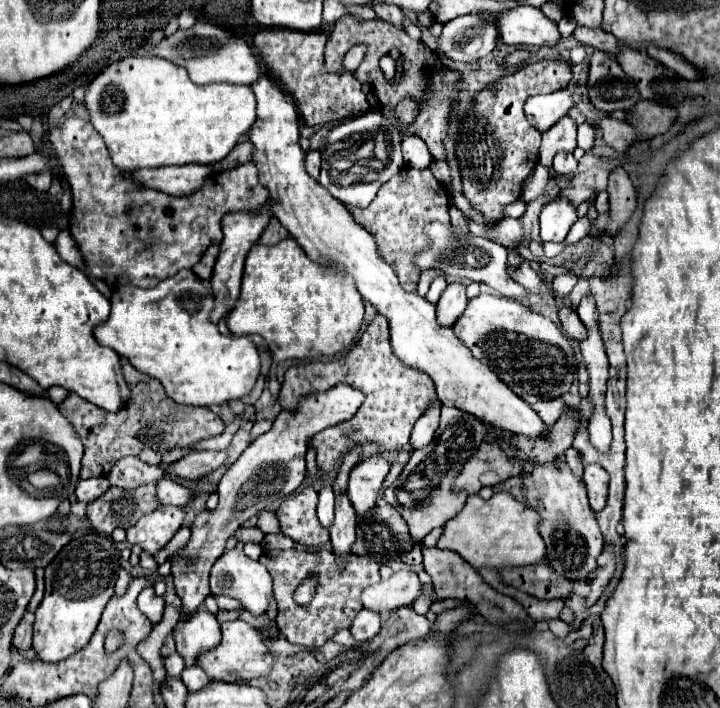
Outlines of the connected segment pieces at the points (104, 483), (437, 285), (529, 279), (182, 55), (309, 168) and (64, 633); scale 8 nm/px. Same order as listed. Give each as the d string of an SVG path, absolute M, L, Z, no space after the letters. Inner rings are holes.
M106 476L92 478L92 480L80 480L76 486L76 498L82 502L92 502L98 496L102 496L110 488L110 482Z
M443 276L435 278L430 284L429 290L426 294L427 300L433 304L436 304L447 285L448 283Z
M524 260L518 268L516 268L516 274L512 276L516 282L520 282L522 286L526 286L528 290L532 290L532 292L536 292L536 290L540 290L540 278L538 278L538 274L530 268L530 262L528 260Z
M198 20L188 30L178 30L166 38L162 38L158 44L152 46L150 38L142 42L142 48L152 54L166 60L176 62L176 66L184 66L188 70L188 76L192 82L198 84L210 84L210 82L230 82L230 84L244 84L250 86L260 76L258 60L254 58L250 46L230 32L226 32L222 26L216 26L206 20Z
M310 150L306 154L306 172L312 178L318 178L318 172L320 172L320 152L318 150Z
M100 534L76 536L58 558L46 566L46 594L36 610L34 620L34 652L42 662L60 662L82 650L104 612L104 606L114 594L114 584L120 568L120 556L112 540Z

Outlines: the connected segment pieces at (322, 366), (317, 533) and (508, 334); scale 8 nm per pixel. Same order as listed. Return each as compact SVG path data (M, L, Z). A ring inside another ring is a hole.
M376 314L372 318L362 338L358 340L358 344L346 356L336 358L332 362L312 362L312 364L290 368L286 372L278 402L282 404L282 408L294 410L302 396L314 390L318 392L328 390L340 382L346 382L362 390L366 394L366 400L352 420L326 428L310 440L310 444L316 448L318 466L324 472L332 472L338 466L338 462L342 462L342 456L348 452L348 448L358 444L360 446L376 444L384 450L404 448L410 440L414 422L428 410L428 402L432 404L436 400L436 388L432 386L432 380L428 378L428 374L420 374L420 370L404 366L392 354L392 348L388 342L388 320L382 314Z
M306 488L300 494L286 498L276 510L280 532L302 546L322 546L330 540L330 534L316 516L318 494L314 488Z
M480 294L454 324L454 334L524 402L554 400L566 394L578 372L578 356L568 336L546 316L532 308L494 294Z

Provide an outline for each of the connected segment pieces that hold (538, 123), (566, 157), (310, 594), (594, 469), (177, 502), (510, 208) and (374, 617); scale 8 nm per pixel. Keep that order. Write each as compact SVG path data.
M558 90L558 92L544 94L544 96L528 98L528 102L524 104L524 112L526 112L528 122L536 130L546 132L562 116L566 116L572 106L574 106L572 94L568 90Z
M558 152L554 156L554 170L560 174L560 176L570 176L576 172L576 158L572 156L572 152Z
M308 576L308 580L304 580L298 590L296 590L296 604L310 604L310 600L314 598L314 592L316 592L316 576Z
M588 464L584 468L584 482L588 488L590 508L594 512L600 512L606 506L608 498L608 472L600 464Z
M158 480L158 500L166 506L186 506L190 500L194 500L198 496L198 492L188 490L180 484L176 484L174 480Z
M519 198L516 202L506 206L504 210L504 218L518 219L526 211L527 204Z
M362 608L362 610L358 612L358 616L354 618L350 632L352 632L352 636L356 638L358 644L364 644L364 642L372 640L372 638L380 632L380 626L382 626L380 614Z

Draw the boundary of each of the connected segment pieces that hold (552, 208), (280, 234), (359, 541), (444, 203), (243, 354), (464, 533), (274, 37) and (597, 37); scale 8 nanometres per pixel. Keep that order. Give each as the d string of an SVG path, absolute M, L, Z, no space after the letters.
M552 196L540 212L540 236L544 242L564 242L570 228L578 220L576 206L570 198Z
M272 216L270 218L270 222L268 222L268 226L266 226L266 230L262 232L262 236L260 236L260 244L278 244L280 240L284 240L284 238L288 238L290 234L280 226L280 222L276 222L276 218Z
M378 498L368 514L358 516L356 542L352 546L354 554L386 564L388 560L400 560L408 550L412 550L412 542L408 538L406 522L392 506L388 506L388 502Z
M404 166L400 174L396 174L396 178L390 178L380 188L380 194L372 200L370 206L366 208L348 206L348 212L352 214L352 218L356 218L356 222L360 222L360 226L364 226L376 238L376 244L380 246L380 256L384 258L384 262L394 266L402 288L406 292L416 292L420 272L416 270L412 258L418 250L422 250L428 244L428 238L424 236L422 228L426 220L438 220L444 224L450 222L448 206L450 206L448 192L444 184L440 184L432 176L430 168L416 170Z
M180 270L150 290L120 286L112 292L110 304L112 312L108 320L94 328L96 342L128 358L130 364L142 374L156 378L174 402L188 406L214 406L238 400L252 390L260 374L260 352L246 336L222 336L218 326L208 320L214 306L214 296L192 270Z
M498 492L490 500L468 496L464 508L444 524L438 548L458 552L472 568L516 568L536 564L544 558L546 546L538 534L540 516L524 502L514 500L508 492Z
M262 28L254 34L254 46L258 48L268 72L290 92L298 104L298 110L306 126L318 126L332 120L352 116L352 112L366 112L370 108L360 80L354 72L342 68L340 72L326 72L324 48L328 36L322 30L296 32L288 28Z
M580 26L580 28L574 30L574 38L578 42L586 44L586 46L592 46L596 50L604 50L604 52L614 54L614 56L620 50L620 42L612 34L604 32L602 28L586 28L586 26Z

